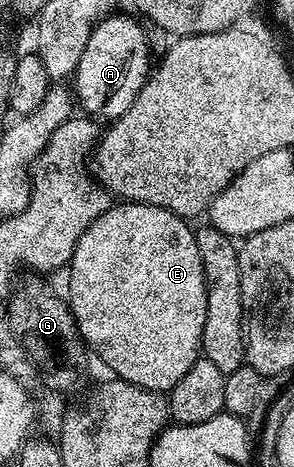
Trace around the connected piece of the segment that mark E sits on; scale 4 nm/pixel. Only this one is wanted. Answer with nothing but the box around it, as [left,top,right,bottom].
[65,202,207,393]

